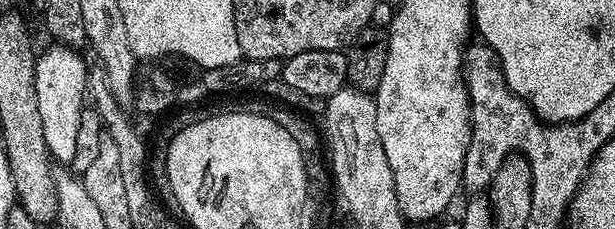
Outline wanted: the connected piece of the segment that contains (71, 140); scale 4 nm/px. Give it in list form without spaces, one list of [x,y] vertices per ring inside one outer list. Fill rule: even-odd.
[[[58,43],[51,44],[44,52],[37,56],[35,69],[35,95],[37,95],[37,108],[43,126],[43,136],[50,158],[58,164],[69,165],[76,155],[77,136],[80,131],[81,115],[85,108],[88,90],[89,66],[81,59],[82,54],[78,50],[69,48],[67,45]]]

